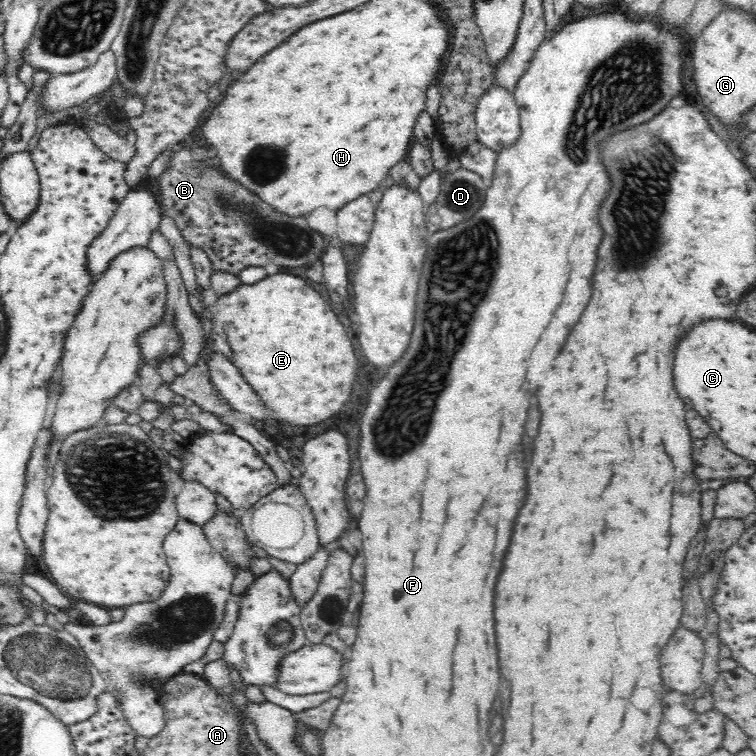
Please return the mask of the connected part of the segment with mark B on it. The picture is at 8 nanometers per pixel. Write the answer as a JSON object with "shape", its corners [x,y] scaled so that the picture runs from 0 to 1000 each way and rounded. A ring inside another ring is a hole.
{"shape":[[[237,193],[228,200],[220,214],[217,229],[200,239],[214,284],[228,287],[238,303],[250,328],[263,328],[275,339],[282,360],[302,360],[315,364],[320,357],[333,353],[357,352],[365,349],[374,360],[376,354],[394,354],[402,349],[418,347],[429,331],[429,315],[415,307],[402,288],[381,286],[362,278],[357,270],[349,270],[344,259],[312,243],[296,225],[275,220],[267,214],[271,200],[269,196]]]}

